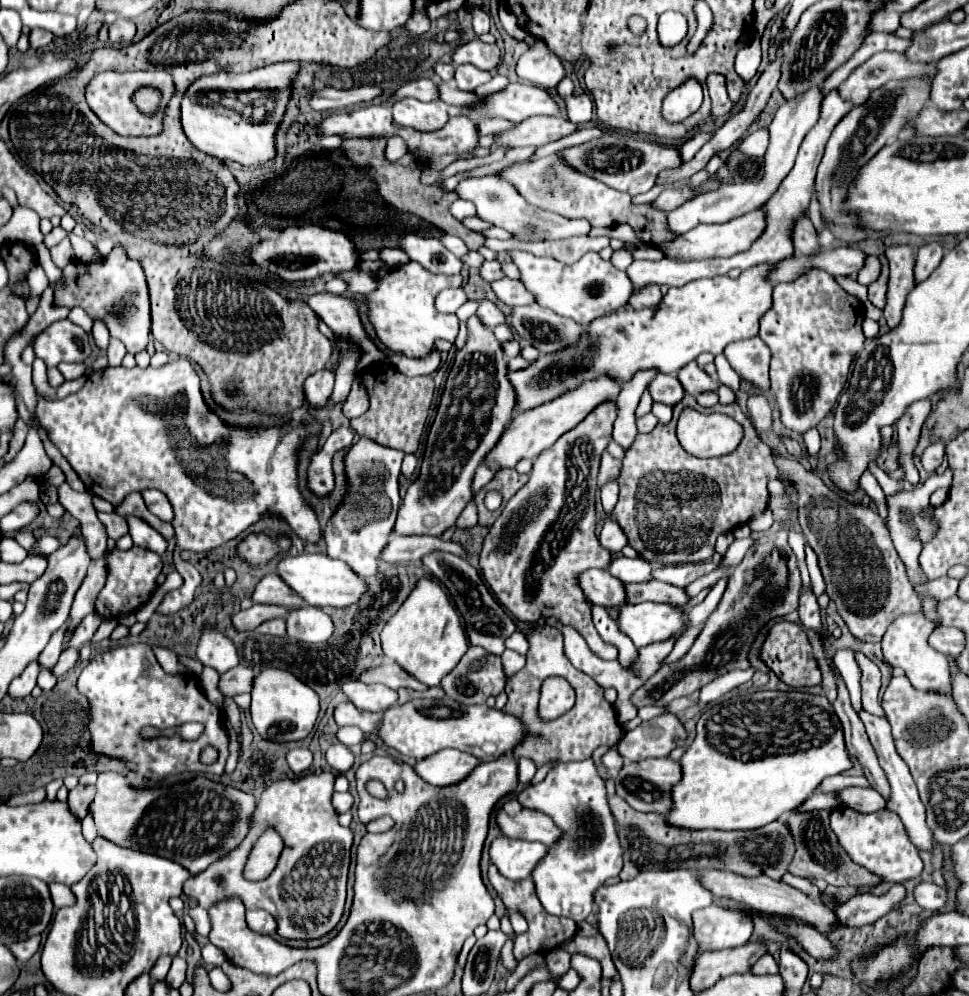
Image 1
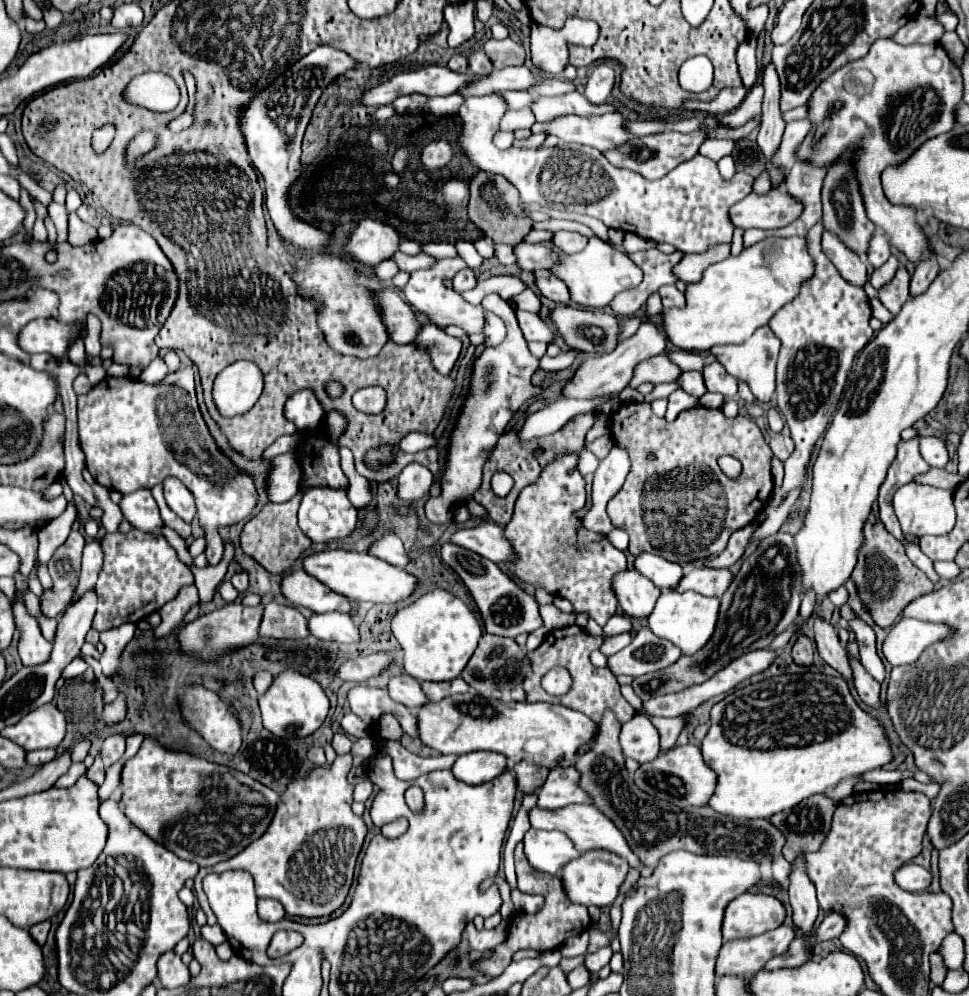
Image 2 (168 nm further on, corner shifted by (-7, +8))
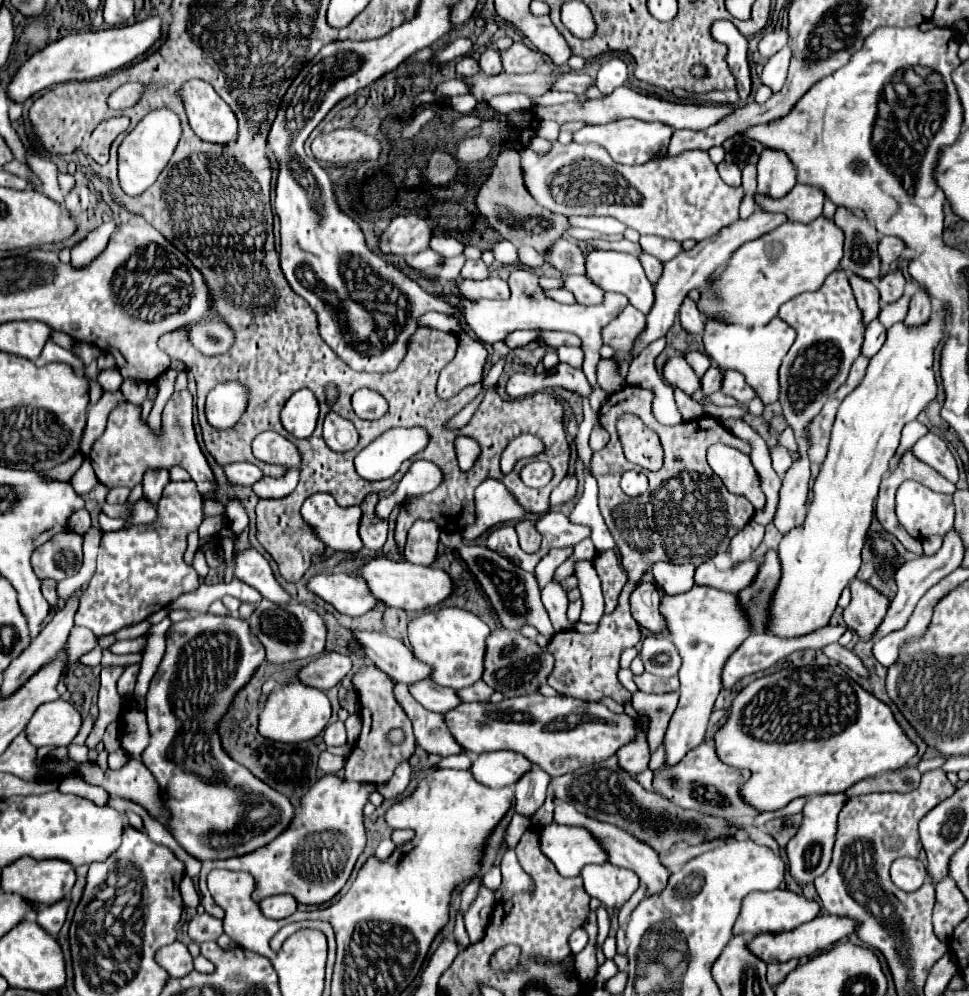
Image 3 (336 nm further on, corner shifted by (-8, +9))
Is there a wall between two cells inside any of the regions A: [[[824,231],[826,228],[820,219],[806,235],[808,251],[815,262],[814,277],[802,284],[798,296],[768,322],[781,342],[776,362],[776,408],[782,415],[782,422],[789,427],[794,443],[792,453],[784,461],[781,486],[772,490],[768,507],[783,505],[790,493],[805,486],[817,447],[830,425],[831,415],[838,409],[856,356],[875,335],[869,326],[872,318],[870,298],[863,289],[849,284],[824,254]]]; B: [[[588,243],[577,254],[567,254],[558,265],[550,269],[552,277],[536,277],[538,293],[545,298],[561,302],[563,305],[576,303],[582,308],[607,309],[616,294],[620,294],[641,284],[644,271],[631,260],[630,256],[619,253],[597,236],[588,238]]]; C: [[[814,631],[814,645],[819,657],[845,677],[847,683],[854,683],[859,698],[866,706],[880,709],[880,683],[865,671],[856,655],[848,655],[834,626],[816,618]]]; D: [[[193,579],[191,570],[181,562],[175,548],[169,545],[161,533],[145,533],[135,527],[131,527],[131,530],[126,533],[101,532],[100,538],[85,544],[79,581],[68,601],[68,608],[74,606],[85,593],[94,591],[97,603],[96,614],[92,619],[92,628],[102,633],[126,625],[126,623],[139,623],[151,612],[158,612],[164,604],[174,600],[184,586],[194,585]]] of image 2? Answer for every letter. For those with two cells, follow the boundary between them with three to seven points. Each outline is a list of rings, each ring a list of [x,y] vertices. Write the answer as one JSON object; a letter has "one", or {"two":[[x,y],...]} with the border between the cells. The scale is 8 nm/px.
{"A":"one","B":{"two":[[552,275],[559,277],[566,284],[573,303]]},"C":{"two":[[848,655],[846,657],[847,666],[851,673],[852,681]]},"D":{"two":[[100,538],[102,565],[97,574],[94,590]]}}

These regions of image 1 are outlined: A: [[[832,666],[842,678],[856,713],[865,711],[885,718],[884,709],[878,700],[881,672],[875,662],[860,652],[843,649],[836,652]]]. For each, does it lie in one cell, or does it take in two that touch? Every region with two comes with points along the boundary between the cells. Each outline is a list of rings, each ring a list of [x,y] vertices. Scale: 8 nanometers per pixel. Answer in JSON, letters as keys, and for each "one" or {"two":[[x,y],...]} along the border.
{"A":{"two":[[855,652],[854,659],[860,671],[860,702],[863,710]]}}

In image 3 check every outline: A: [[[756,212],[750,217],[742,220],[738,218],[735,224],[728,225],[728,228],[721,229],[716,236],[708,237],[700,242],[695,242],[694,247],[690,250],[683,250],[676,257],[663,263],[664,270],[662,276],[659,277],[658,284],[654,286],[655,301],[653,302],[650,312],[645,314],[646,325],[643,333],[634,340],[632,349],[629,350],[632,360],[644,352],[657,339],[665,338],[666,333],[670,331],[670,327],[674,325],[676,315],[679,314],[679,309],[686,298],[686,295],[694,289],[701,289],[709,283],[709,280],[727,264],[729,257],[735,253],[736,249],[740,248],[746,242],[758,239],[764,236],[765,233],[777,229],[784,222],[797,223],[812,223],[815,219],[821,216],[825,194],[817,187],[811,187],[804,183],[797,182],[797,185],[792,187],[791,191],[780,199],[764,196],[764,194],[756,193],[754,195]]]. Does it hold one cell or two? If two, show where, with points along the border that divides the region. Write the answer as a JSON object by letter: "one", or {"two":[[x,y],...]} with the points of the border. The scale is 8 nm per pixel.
{"A":{"two":[[757,210],[780,212],[787,219]]}}

